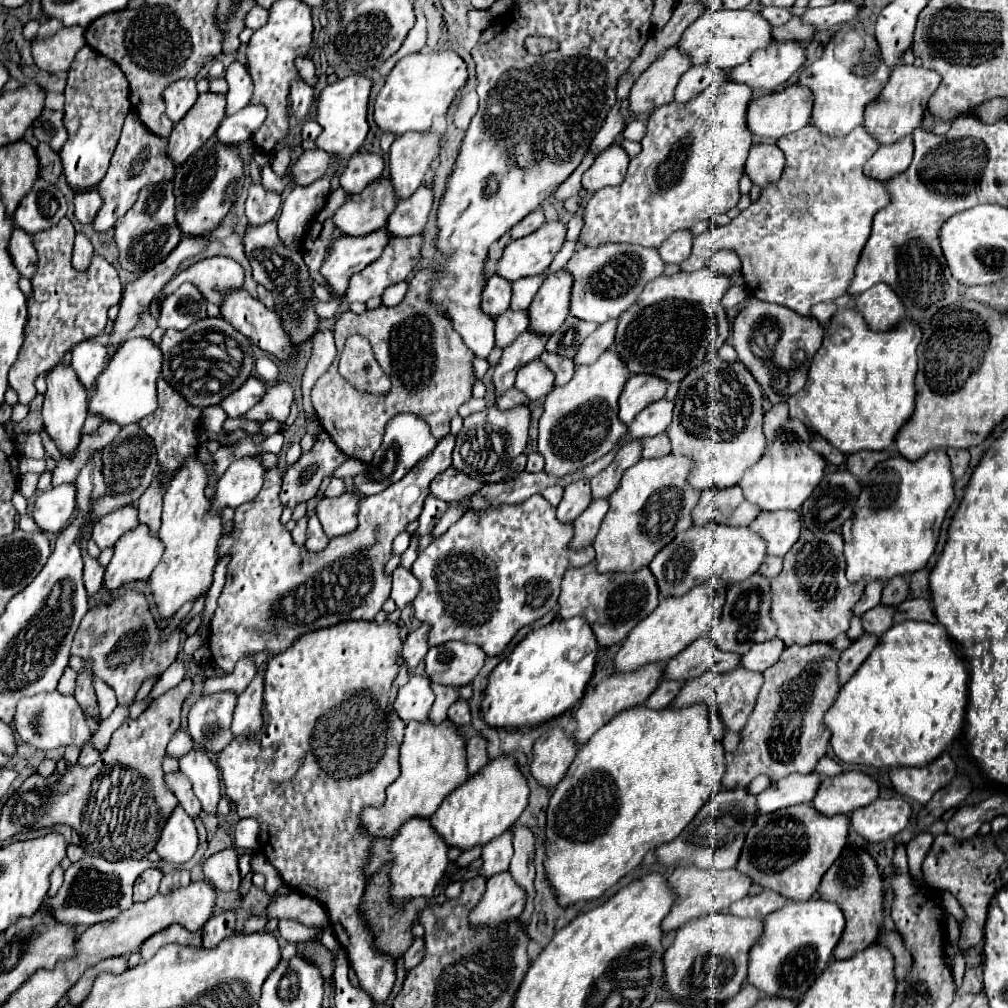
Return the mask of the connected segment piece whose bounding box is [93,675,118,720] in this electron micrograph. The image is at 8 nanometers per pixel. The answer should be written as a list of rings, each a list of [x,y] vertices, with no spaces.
[[[93,675],[93,686],[99,703],[101,720],[107,719],[117,707],[117,699],[114,691],[97,676]]]

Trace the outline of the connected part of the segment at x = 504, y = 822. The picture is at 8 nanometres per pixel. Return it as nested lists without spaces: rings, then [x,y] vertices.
[[[507,754],[497,756],[483,766],[481,774],[467,778],[467,782],[463,782],[441,802],[439,810],[431,816],[431,824],[449,846],[459,846],[461,850],[473,848],[477,844],[483,846],[517,822],[527,806],[527,798],[529,786],[525,776],[519,772],[515,758]]]

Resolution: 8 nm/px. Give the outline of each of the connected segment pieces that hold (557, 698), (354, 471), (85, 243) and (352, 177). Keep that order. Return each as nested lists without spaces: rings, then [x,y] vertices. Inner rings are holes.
[[[581,616],[569,620],[557,618],[551,624],[533,630],[489,674],[481,706],[483,720],[497,728],[521,728],[537,726],[563,714],[583,698],[585,686],[593,676],[597,652],[595,634]]]
[[[349,458],[345,464],[341,464],[335,470],[335,476],[339,476],[339,478],[355,478],[357,474],[361,474],[361,470],[365,470],[365,464],[355,460],[355,458]]]
[[[77,232],[75,236],[75,252],[72,256],[72,264],[77,270],[86,270],[90,264],[91,254],[93,254],[93,246],[89,242],[89,238],[81,232]]]
[[[357,152],[349,158],[343,174],[341,186],[347,194],[359,194],[369,182],[375,182],[385,168],[385,162],[379,154],[371,152]]]

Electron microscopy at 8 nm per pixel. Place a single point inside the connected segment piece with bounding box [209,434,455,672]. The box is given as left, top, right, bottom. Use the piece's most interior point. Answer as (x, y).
(276, 590)

